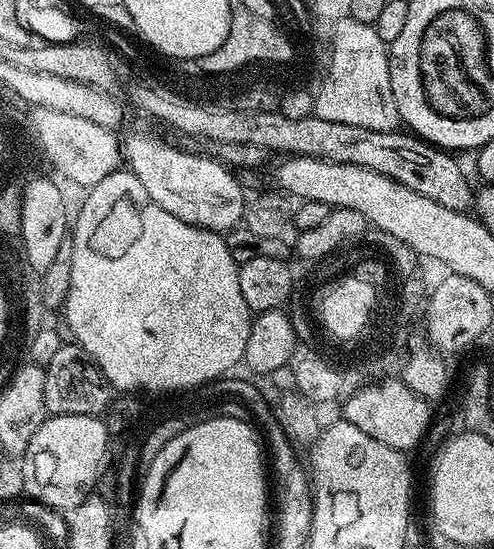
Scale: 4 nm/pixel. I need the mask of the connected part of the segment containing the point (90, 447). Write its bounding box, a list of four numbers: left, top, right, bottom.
[19,417,106,511]

